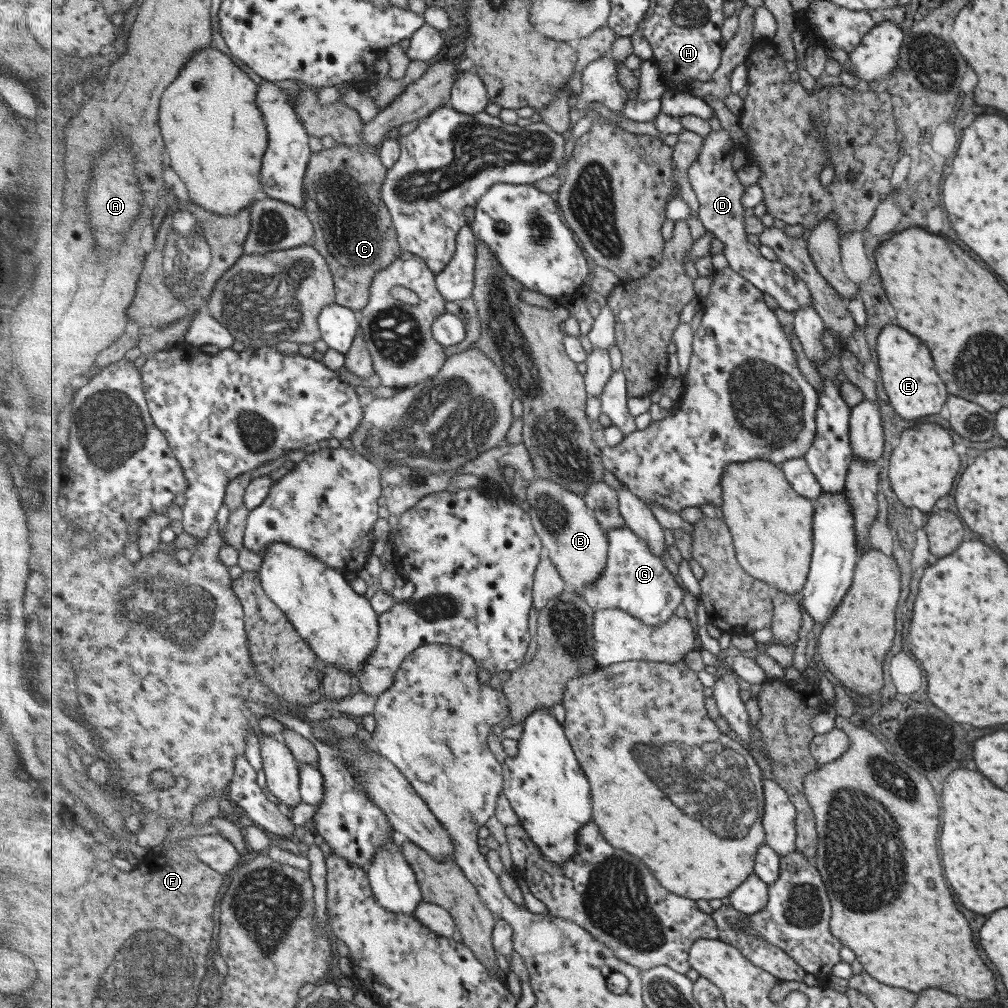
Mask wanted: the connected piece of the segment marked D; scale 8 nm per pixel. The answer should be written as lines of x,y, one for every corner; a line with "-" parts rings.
724,129
712,130
704,139
696,161
686,174
699,200
700,222
725,243
724,253
729,259
730,267
749,279
759,290
774,296
783,310
795,313
812,306
807,283
790,266
765,257
759,247
747,240
745,214
749,211
744,205
746,185
739,180
737,170
731,162
735,150
739,149
739,145
733,142
733,134

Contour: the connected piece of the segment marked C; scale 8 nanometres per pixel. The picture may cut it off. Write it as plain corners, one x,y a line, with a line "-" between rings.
339,144
337,147
324,148
321,152
313,152
305,175
305,209
316,228
316,239
311,244
329,259
341,306
351,307
356,312
369,304
373,281
377,274
385,270
385,267
391,266
403,253
392,214
382,197
387,174
388,168
380,155
376,156
358,146

